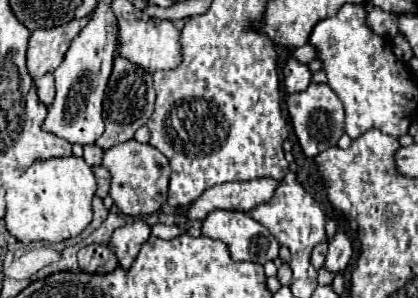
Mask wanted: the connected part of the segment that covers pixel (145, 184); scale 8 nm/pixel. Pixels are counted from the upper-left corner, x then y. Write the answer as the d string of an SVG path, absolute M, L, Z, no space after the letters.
M136 139L118 143L104 151L102 165L110 171L110 197L114 199L116 207L124 215L132 217L146 217L152 213L162 211L168 197L168 181L170 181L170 163L168 159L154 147L138 143Z

